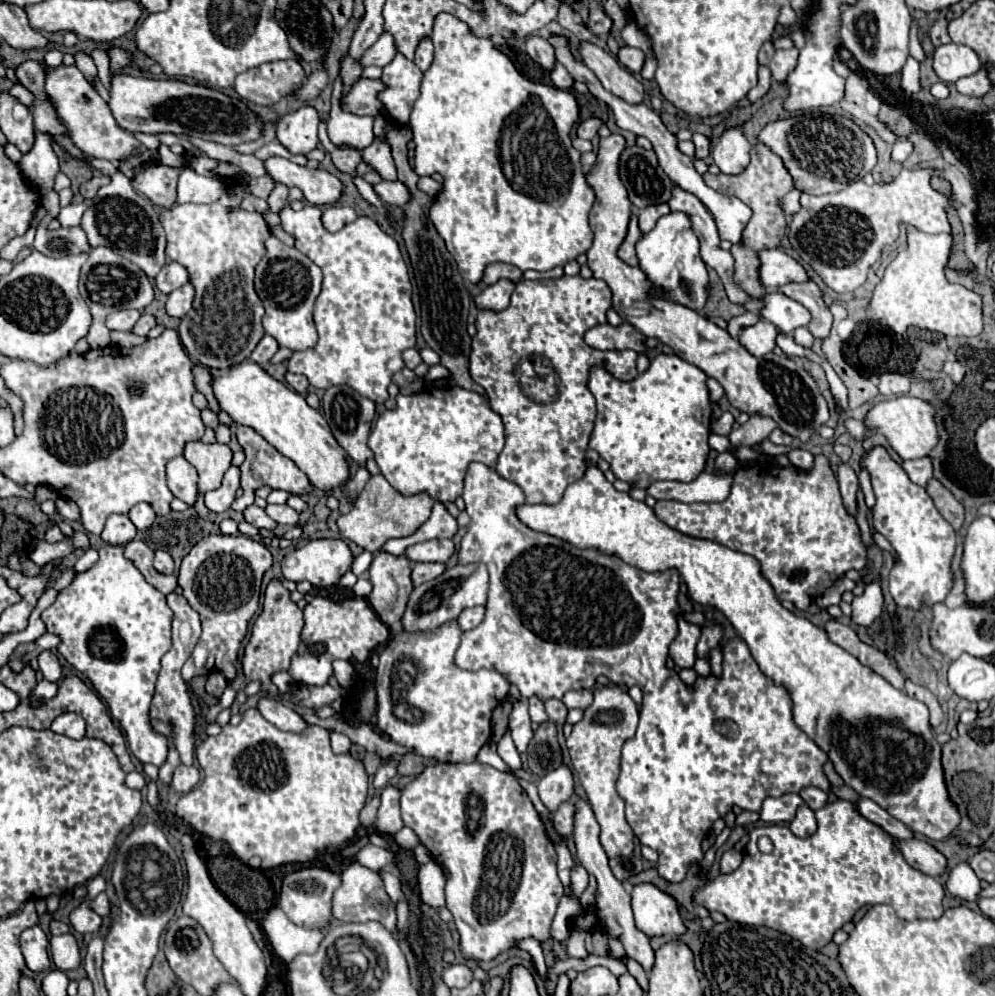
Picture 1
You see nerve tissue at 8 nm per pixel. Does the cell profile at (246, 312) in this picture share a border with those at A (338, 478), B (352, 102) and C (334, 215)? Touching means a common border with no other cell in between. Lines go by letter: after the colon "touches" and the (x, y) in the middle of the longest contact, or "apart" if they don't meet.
A: touches (234, 366)
B: apart
C: apart

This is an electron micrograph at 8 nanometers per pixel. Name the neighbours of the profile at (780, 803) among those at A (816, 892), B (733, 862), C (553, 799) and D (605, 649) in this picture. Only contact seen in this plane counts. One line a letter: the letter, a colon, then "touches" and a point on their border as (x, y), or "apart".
A: touches (774, 823)
B: apart
C: apart
D: touches (775, 796)

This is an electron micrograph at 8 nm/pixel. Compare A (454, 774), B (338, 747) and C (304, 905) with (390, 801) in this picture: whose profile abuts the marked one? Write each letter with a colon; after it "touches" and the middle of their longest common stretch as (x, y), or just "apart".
A: touches (400, 808)
B: apart
C: apart

